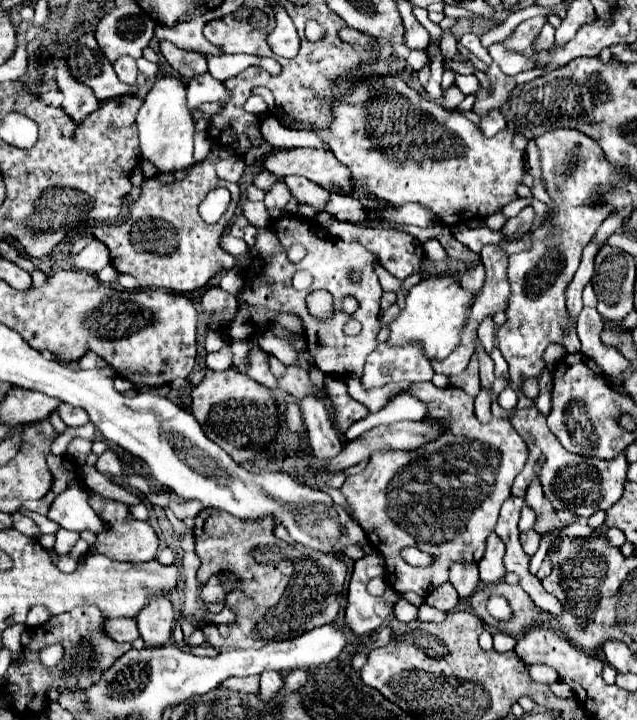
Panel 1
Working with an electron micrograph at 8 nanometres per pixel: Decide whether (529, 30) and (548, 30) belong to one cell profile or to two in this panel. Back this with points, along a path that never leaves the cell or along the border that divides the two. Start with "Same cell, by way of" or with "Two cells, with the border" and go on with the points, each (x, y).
Two cells, with the border (534, 51), (532, 45), (539, 37), (545, 22), (548, 21)

